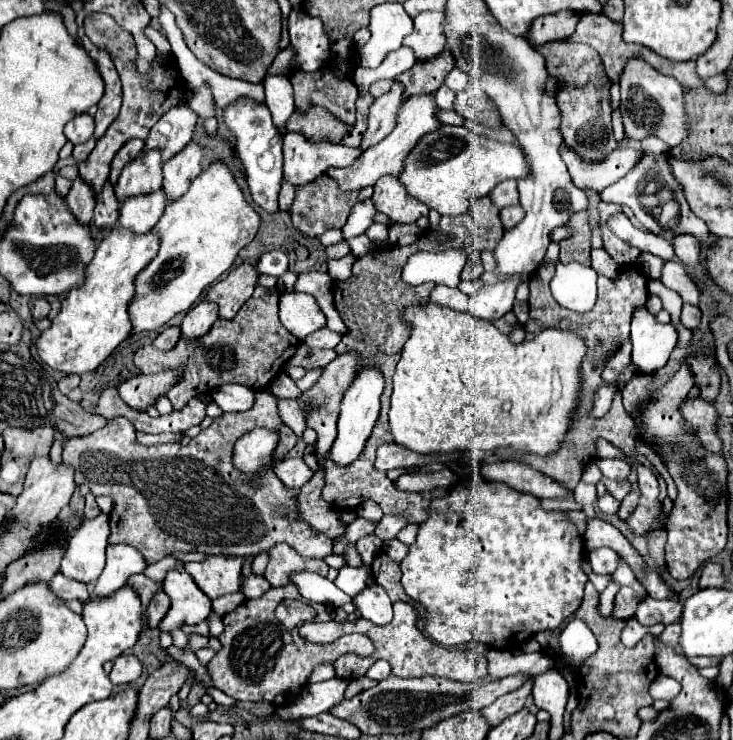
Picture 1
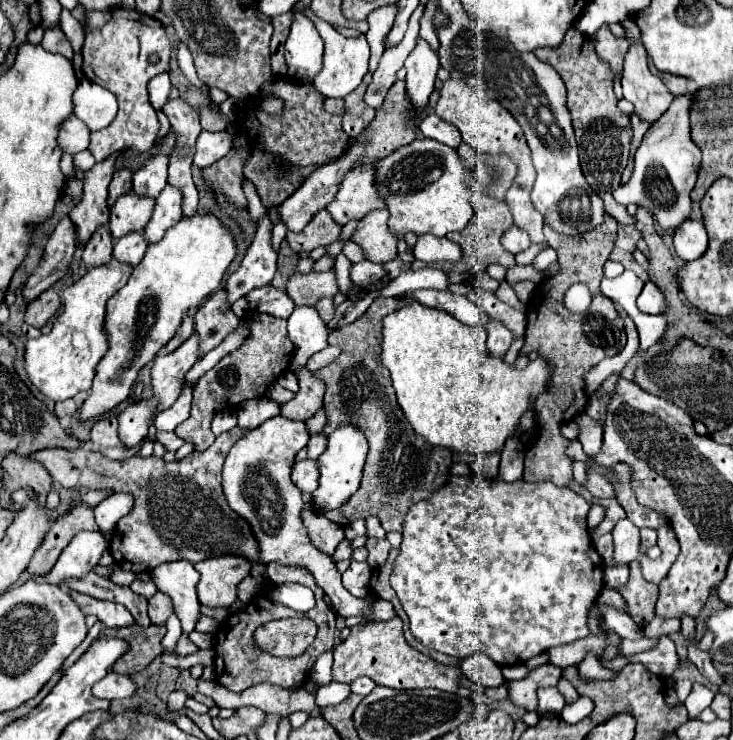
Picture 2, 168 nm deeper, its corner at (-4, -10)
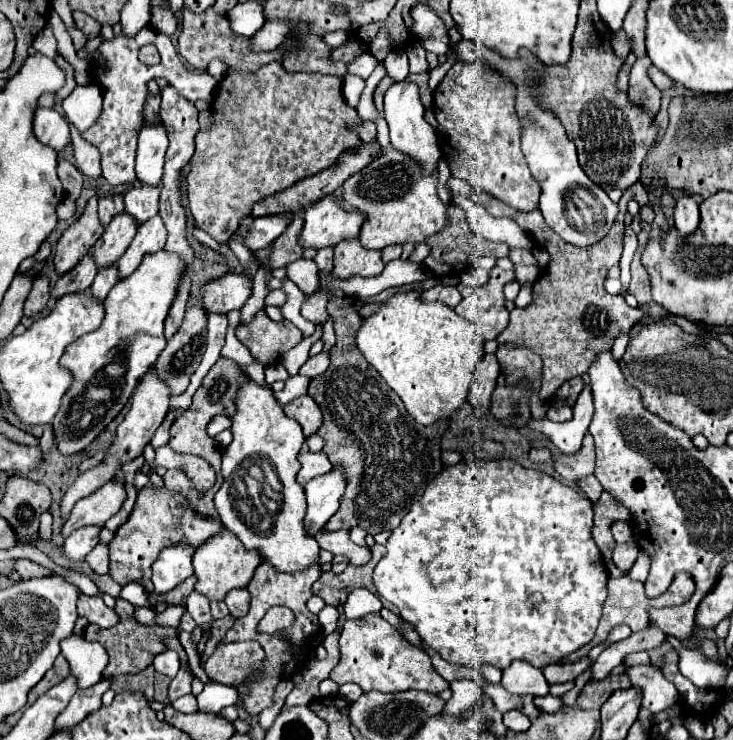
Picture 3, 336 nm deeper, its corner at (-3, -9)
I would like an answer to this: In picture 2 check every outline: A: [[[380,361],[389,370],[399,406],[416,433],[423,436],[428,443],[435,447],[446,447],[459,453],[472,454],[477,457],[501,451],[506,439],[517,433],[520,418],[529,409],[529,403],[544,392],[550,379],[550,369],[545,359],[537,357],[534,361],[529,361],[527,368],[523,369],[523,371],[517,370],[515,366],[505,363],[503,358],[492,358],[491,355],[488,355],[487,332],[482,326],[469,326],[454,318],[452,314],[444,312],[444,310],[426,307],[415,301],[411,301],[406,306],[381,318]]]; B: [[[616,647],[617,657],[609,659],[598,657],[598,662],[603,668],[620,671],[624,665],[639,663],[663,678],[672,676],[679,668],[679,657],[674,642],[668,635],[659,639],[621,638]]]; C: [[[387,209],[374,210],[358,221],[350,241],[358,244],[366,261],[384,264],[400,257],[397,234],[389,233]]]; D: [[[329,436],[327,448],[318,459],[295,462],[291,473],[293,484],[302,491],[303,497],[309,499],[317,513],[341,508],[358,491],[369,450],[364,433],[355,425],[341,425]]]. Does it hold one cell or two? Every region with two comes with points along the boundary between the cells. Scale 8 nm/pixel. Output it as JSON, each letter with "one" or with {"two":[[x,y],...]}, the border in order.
{"A":"one","B":{"two":[[658,639],[650,648],[631,655],[618,655]]},"C":"one","D":{"two":[[318,459],[319,473],[317,485],[309,498]]}}

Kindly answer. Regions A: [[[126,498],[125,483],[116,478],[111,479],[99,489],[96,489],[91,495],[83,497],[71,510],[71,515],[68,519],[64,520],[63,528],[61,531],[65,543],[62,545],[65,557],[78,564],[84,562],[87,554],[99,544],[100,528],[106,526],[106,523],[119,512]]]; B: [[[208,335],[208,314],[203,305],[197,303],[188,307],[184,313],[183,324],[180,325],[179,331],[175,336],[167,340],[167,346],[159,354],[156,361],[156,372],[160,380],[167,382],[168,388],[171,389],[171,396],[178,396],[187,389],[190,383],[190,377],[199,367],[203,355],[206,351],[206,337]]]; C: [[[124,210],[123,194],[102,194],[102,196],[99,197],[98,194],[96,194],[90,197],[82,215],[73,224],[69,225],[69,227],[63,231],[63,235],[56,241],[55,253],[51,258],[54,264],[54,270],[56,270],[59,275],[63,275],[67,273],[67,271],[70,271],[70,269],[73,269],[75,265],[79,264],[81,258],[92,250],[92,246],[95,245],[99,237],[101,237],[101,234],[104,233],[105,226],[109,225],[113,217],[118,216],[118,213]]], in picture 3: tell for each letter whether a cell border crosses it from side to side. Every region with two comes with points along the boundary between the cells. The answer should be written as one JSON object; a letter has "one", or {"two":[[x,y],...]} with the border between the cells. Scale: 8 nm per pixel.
{"A":{"two":[[100,527],[93,525],[79,527],[65,539]]},"B":"one","C":{"two":[[98,197],[98,219],[104,226]]}}

